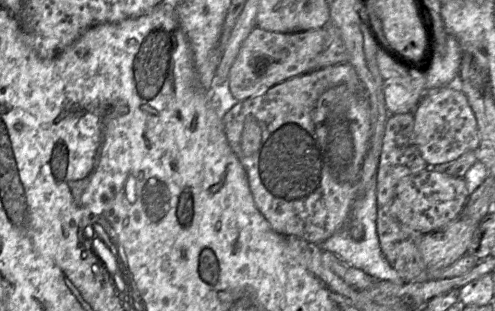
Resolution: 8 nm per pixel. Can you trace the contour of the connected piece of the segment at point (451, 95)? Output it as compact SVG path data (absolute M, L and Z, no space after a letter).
M460 77L456 84L447 84L427 91L414 112L414 140L429 168L445 172L449 163L479 146L479 130L476 117L466 95L460 89Z

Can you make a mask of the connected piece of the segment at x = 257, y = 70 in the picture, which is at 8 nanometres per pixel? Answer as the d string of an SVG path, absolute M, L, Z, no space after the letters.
M255 27L243 42L230 69L228 86L237 102L266 92L290 78L316 70L316 57L326 40L326 28L296 33L277 33Z

